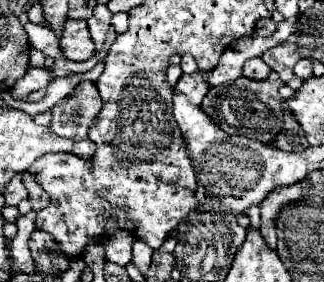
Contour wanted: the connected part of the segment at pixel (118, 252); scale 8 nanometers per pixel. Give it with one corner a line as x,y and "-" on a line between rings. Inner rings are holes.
118,232
108,236
104,242
106,260
126,266
132,258
132,244
134,244
134,236
130,232

